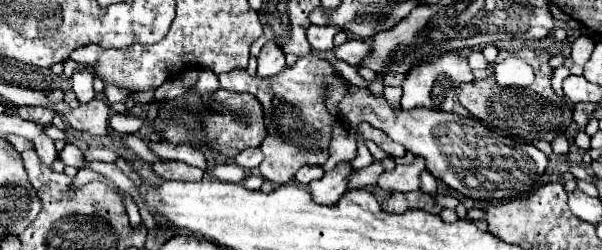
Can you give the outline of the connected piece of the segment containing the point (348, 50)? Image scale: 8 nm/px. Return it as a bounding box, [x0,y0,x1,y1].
[333,38,369,66]

